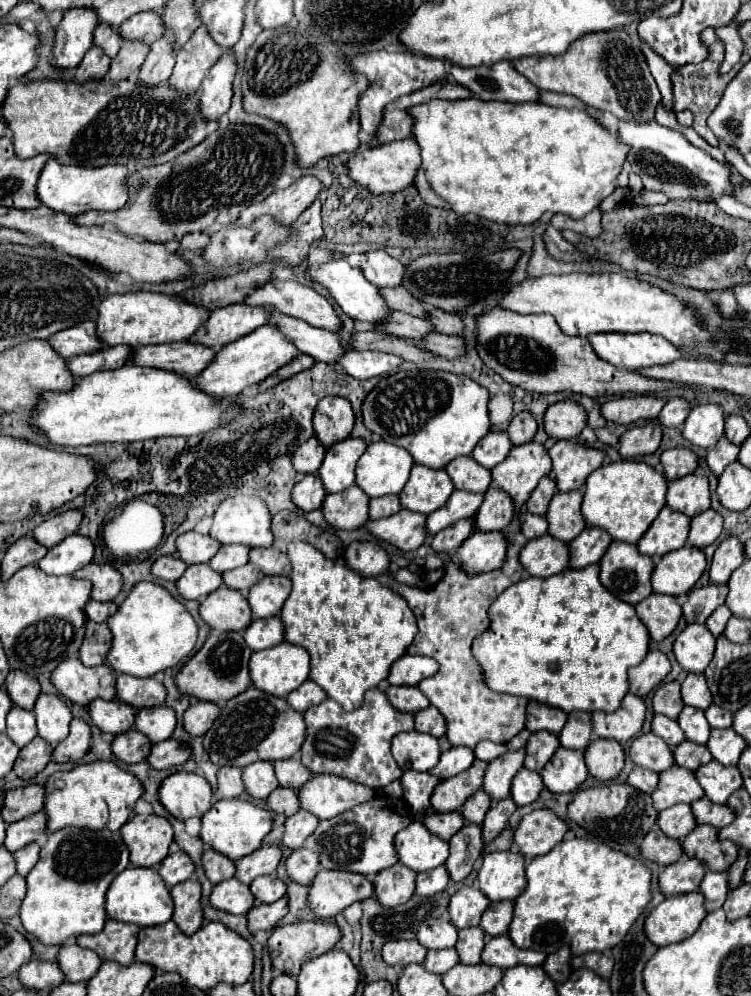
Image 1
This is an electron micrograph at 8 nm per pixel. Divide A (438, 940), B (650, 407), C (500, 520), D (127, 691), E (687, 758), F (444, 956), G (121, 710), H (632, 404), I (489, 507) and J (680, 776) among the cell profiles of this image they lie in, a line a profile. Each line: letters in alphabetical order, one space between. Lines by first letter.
A
B H
C I
D
E
F
G
J

